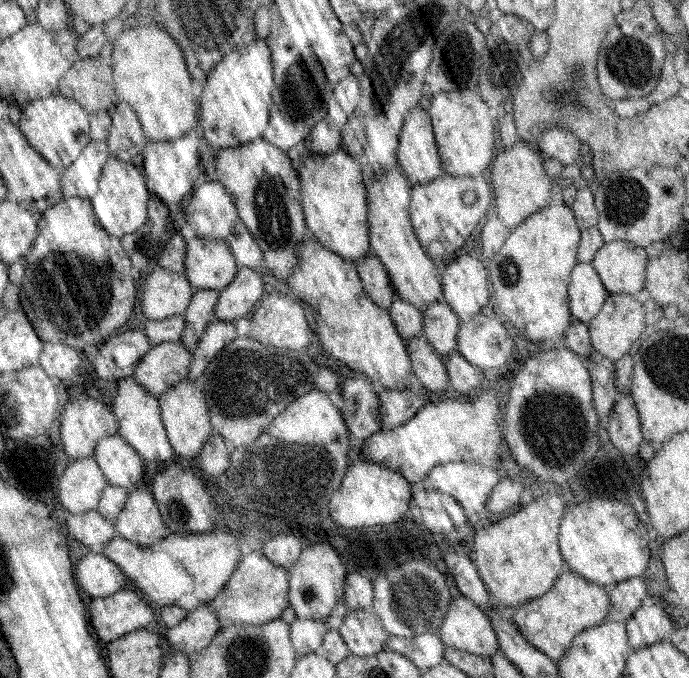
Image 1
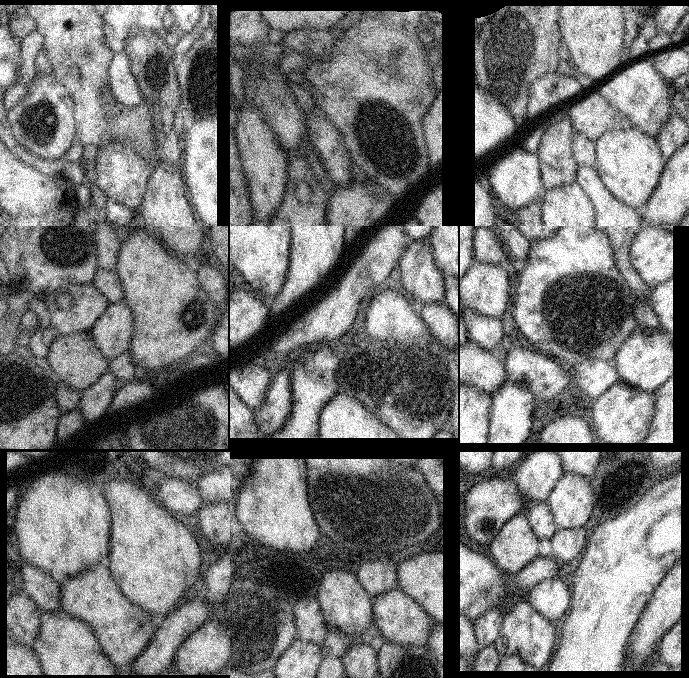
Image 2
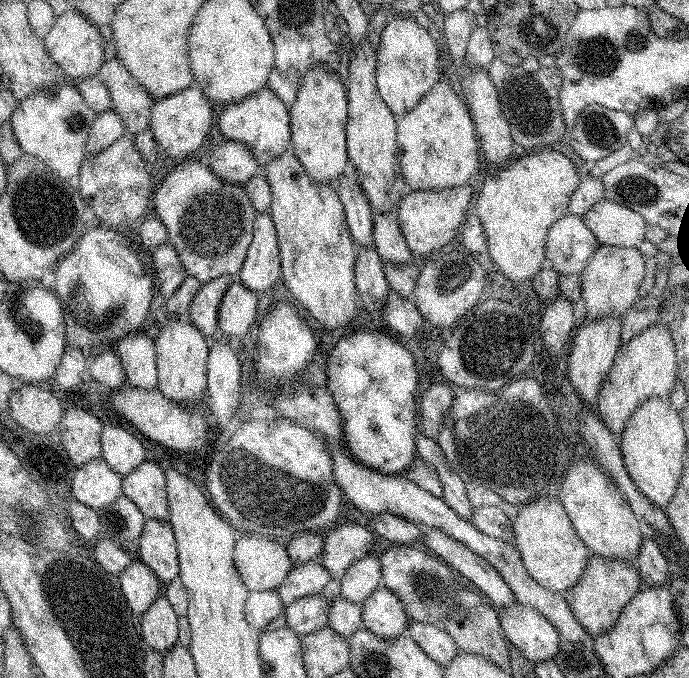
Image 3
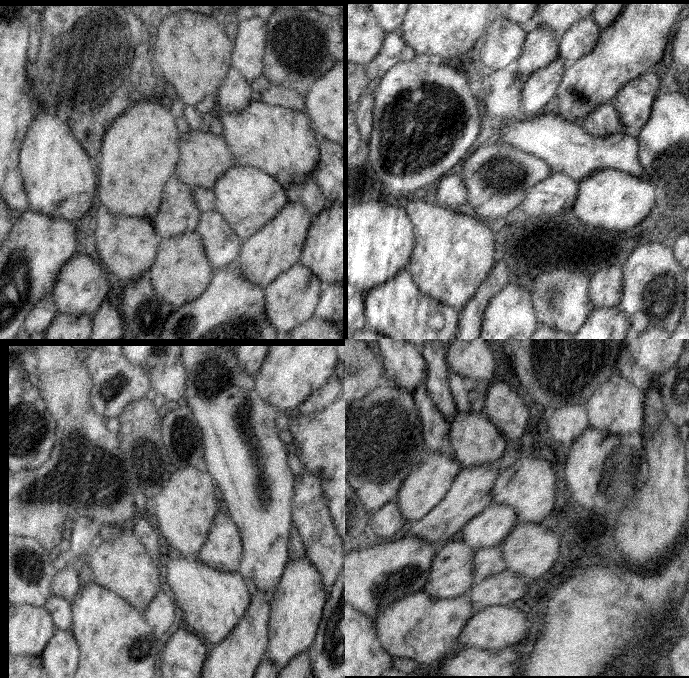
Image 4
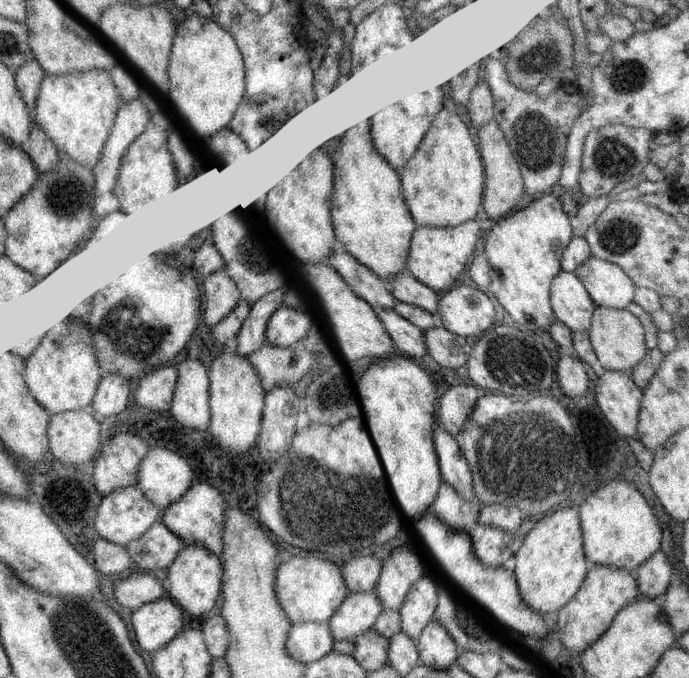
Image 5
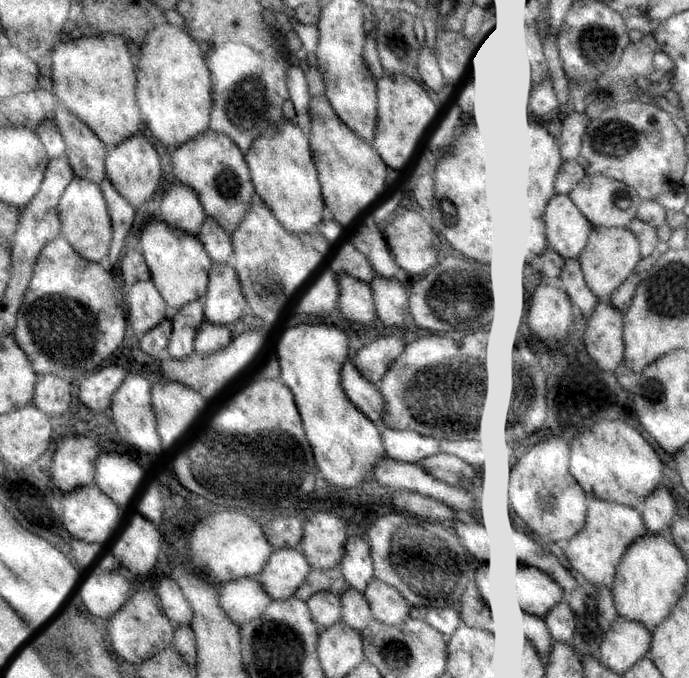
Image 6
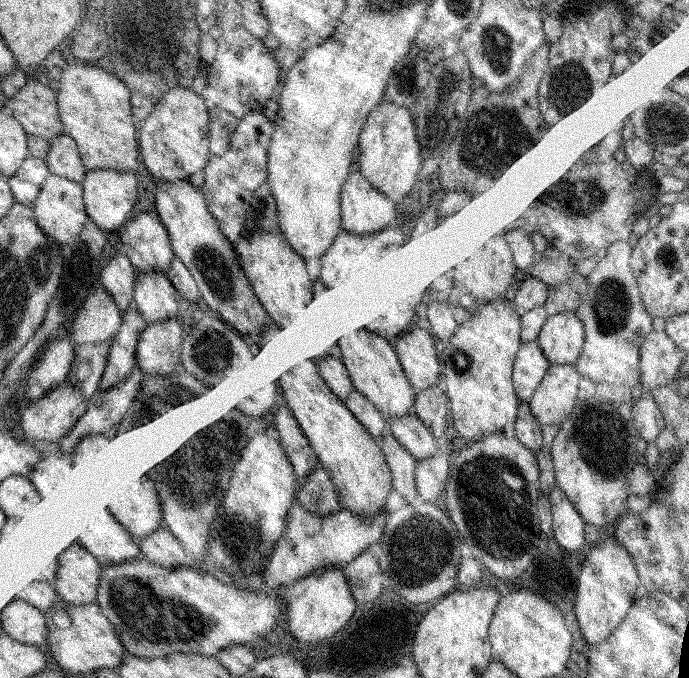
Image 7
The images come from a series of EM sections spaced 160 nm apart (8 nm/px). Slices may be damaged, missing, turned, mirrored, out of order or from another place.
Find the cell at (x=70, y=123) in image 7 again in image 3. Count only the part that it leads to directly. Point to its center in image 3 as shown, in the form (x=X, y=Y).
(x=153, y=21)

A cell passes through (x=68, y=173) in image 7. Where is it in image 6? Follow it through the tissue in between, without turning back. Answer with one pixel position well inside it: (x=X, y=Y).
(x=84, y=151)

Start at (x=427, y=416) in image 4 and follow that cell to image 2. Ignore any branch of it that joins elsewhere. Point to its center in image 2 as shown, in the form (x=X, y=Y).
(x=438, y=319)

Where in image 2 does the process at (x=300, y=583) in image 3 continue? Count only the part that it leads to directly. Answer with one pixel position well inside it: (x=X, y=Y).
(x=399, y=619)

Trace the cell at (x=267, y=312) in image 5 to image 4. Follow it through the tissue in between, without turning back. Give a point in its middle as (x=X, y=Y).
(x=436, y=377)

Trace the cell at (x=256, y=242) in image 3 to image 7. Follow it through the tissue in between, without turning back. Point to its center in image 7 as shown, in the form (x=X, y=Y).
(x=158, y=353)

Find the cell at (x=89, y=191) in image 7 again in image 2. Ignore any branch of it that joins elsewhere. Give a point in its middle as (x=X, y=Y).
(x=513, y=170)

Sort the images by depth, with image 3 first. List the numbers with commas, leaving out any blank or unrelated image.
3, 5, 6, 2, 1, 4, 7

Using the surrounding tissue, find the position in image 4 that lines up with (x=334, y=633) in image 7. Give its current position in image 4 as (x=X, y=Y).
(x=593, y=238)

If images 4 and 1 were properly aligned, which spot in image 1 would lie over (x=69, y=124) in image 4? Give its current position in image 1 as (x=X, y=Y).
(x=230, y=65)

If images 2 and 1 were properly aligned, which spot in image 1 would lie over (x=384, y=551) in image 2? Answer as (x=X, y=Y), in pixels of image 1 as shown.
(x=275, y=518)

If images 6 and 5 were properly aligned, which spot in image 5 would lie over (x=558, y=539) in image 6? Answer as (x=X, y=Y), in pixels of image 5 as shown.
(x=542, y=622)

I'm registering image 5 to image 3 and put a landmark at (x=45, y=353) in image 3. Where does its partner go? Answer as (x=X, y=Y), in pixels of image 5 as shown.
(x=86, y=372)

